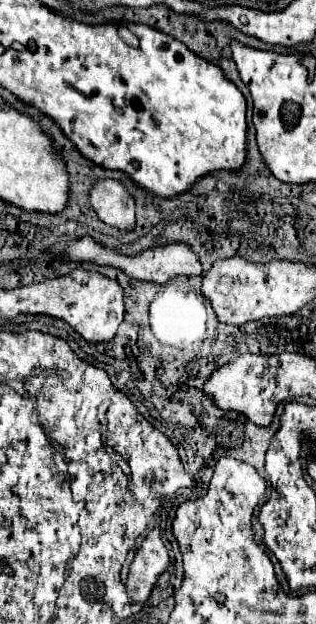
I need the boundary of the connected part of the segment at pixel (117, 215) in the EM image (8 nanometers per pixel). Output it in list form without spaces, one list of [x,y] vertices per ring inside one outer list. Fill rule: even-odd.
[[[98,179],[90,189],[90,205],[100,221],[118,229],[132,229],[136,215],[136,201],[128,189],[116,179]]]

